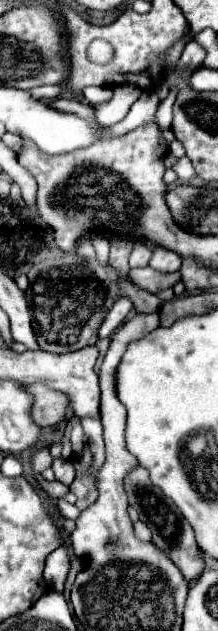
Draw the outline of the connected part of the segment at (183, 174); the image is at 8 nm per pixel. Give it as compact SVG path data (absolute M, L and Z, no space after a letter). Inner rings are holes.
M184 156L184 158L180 158L178 162L176 162L176 166L174 166L174 172L178 174L178 178L180 180L190 180L190 178L194 178L196 174L194 174L194 168L192 168L192 164L190 164L190 160Z

